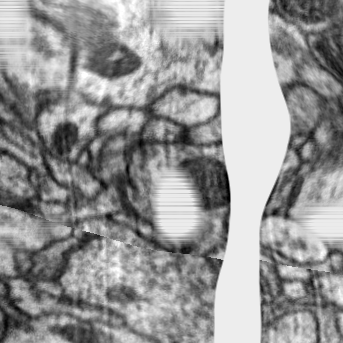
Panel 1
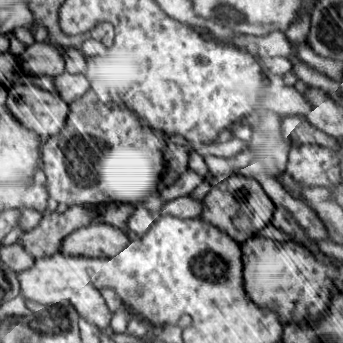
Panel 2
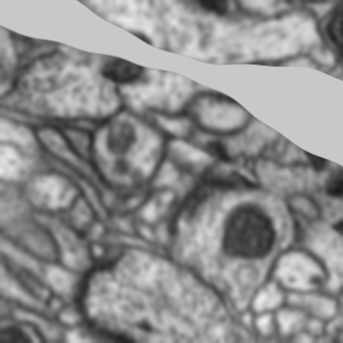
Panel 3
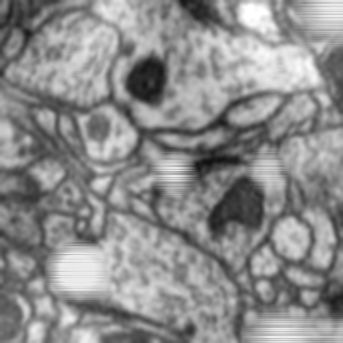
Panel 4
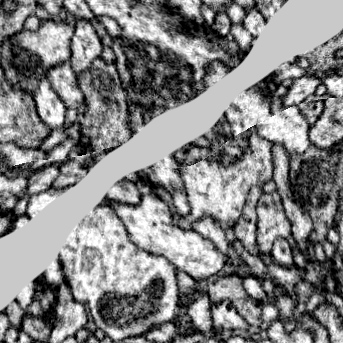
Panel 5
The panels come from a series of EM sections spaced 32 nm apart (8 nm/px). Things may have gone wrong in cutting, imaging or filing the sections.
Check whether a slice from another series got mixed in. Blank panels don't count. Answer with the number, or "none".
5

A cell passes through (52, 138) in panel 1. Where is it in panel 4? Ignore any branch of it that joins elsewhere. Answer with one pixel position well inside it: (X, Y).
(106, 135)

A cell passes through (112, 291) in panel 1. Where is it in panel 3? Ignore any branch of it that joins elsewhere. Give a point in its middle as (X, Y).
(152, 302)

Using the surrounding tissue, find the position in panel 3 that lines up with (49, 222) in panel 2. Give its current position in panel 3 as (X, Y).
(253, 146)

